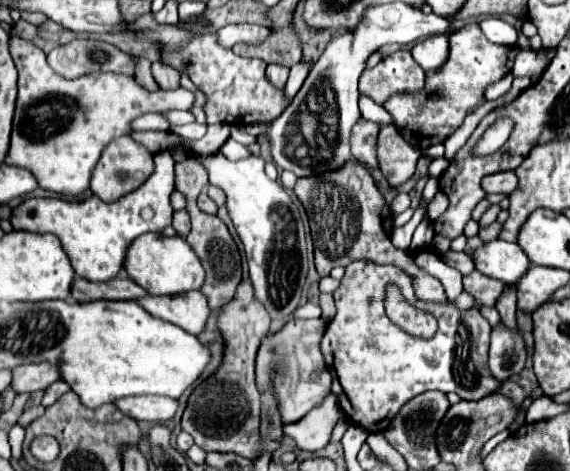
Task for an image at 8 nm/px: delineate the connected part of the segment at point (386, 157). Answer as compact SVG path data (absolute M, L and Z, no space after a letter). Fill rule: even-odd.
M381 125L377 135L377 159L379 169L391 187L399 187L413 173L421 151L405 143L393 125Z

